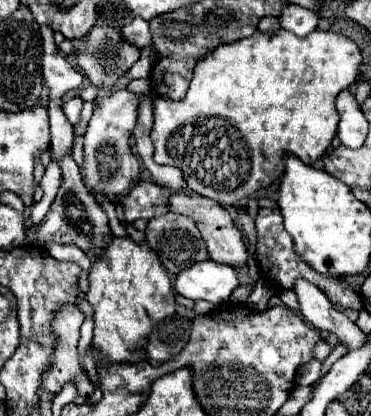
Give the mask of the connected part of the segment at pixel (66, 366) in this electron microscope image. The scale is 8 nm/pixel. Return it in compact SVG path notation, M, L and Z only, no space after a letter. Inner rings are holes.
M61 304L57 314L53 314L53 336L57 338L57 346L53 348L53 362L43 374L43 386L53 394L69 380L77 384L79 396L89 398L93 394L93 384L87 380L77 360L77 340L83 320L85 316L73 304Z

